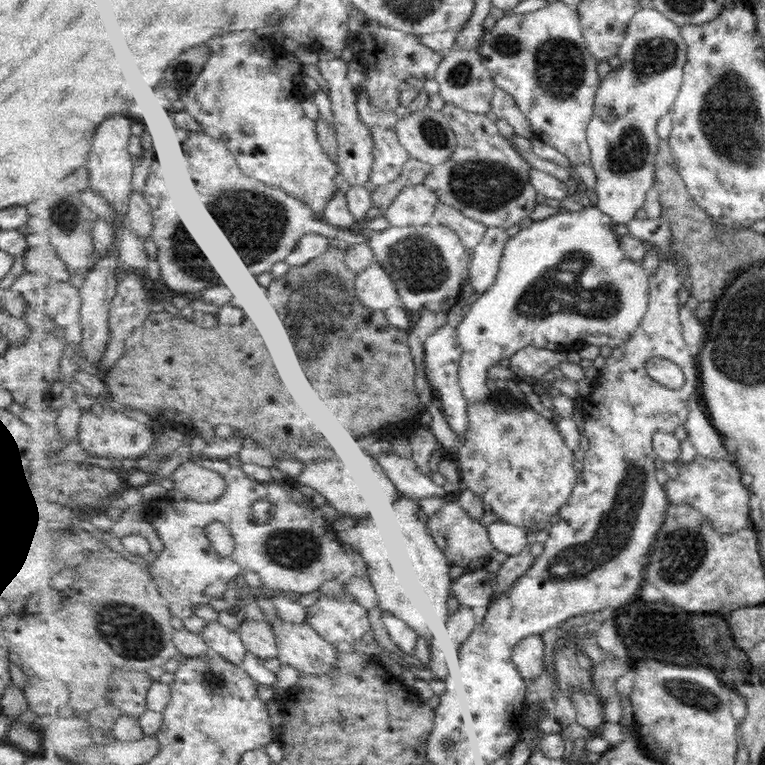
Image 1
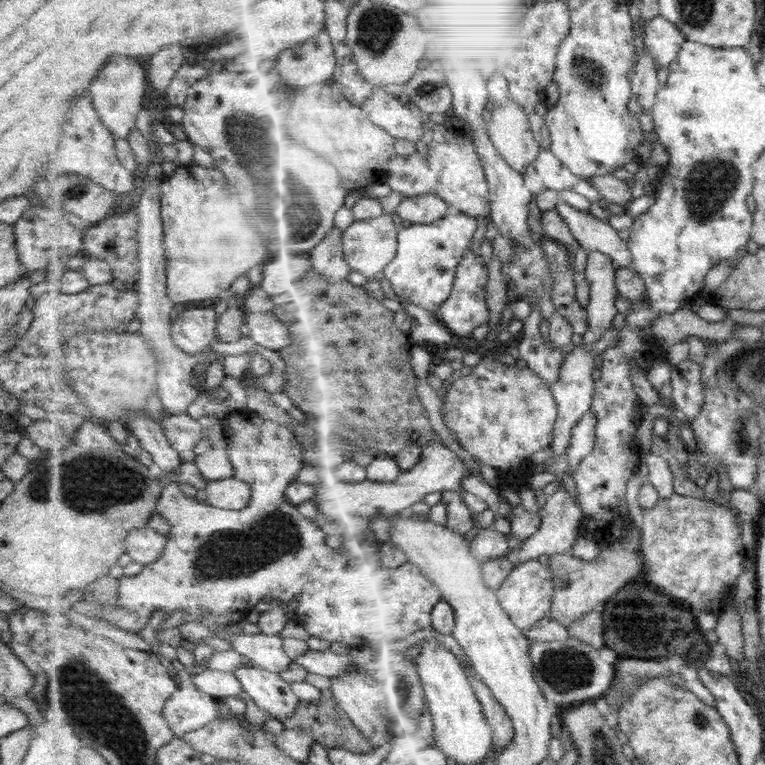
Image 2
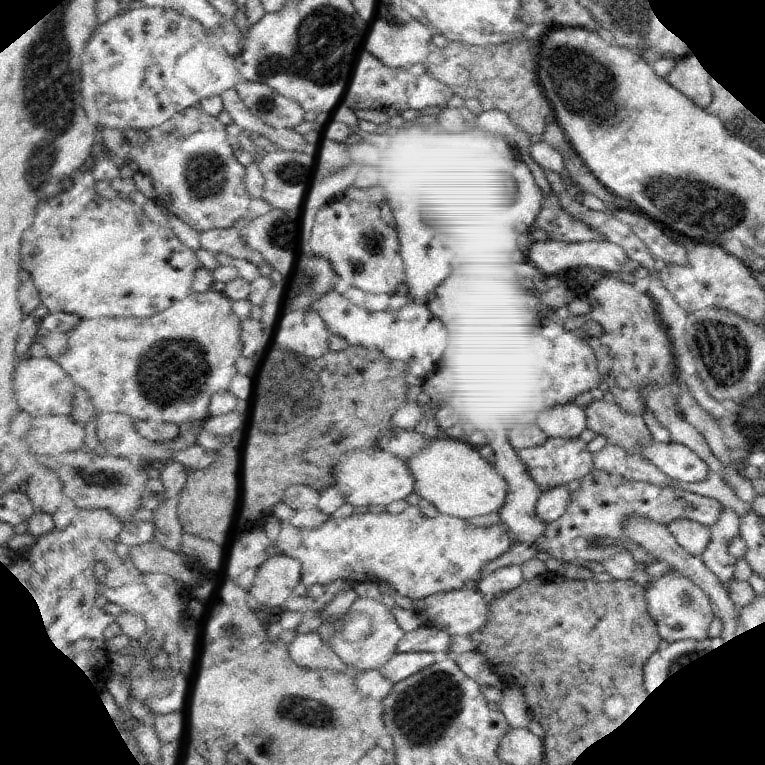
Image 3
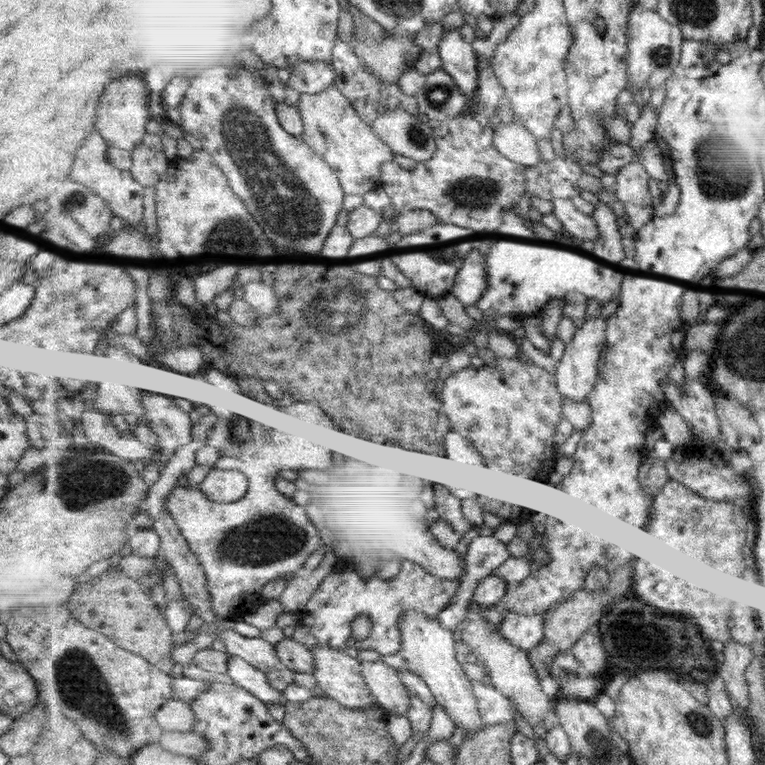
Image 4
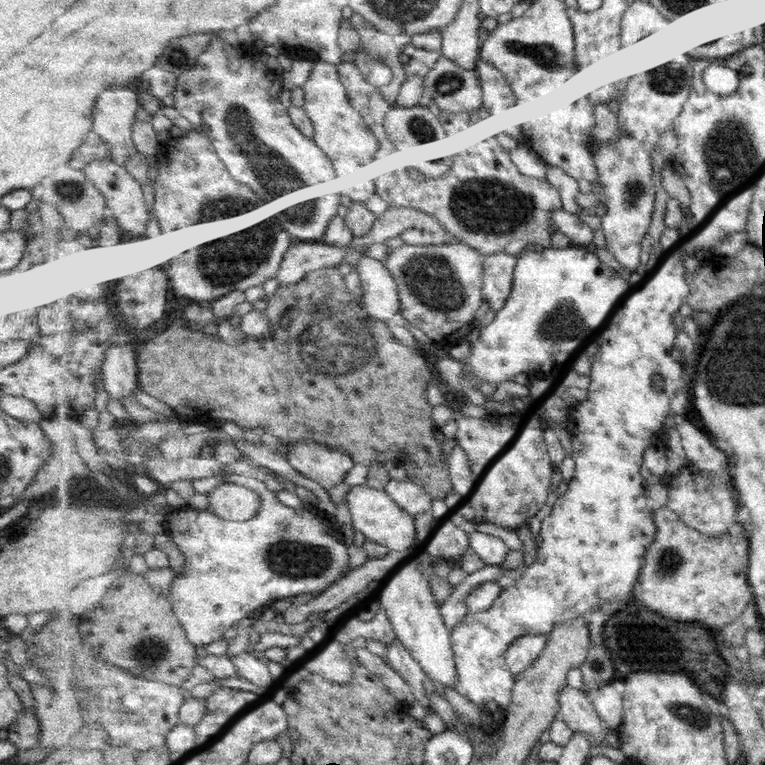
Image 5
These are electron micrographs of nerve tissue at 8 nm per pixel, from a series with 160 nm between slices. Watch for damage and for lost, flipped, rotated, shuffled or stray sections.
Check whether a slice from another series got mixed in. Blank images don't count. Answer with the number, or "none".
none

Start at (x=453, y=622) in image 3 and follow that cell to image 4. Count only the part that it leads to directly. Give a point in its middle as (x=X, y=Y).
(x=341, y=678)

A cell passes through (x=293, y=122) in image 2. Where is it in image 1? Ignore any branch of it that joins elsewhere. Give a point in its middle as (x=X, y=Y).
(x=356, y=152)

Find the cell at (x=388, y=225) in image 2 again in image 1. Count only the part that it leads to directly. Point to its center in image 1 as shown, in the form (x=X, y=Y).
(x=375, y=286)

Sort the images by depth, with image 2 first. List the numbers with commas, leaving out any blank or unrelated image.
2, 4, 5, 1, 3

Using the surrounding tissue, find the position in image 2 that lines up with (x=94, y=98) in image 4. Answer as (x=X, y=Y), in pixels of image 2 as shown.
(x=92, y=101)

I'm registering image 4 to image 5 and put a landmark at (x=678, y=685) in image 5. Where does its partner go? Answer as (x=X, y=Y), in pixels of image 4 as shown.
(x=676, y=684)

